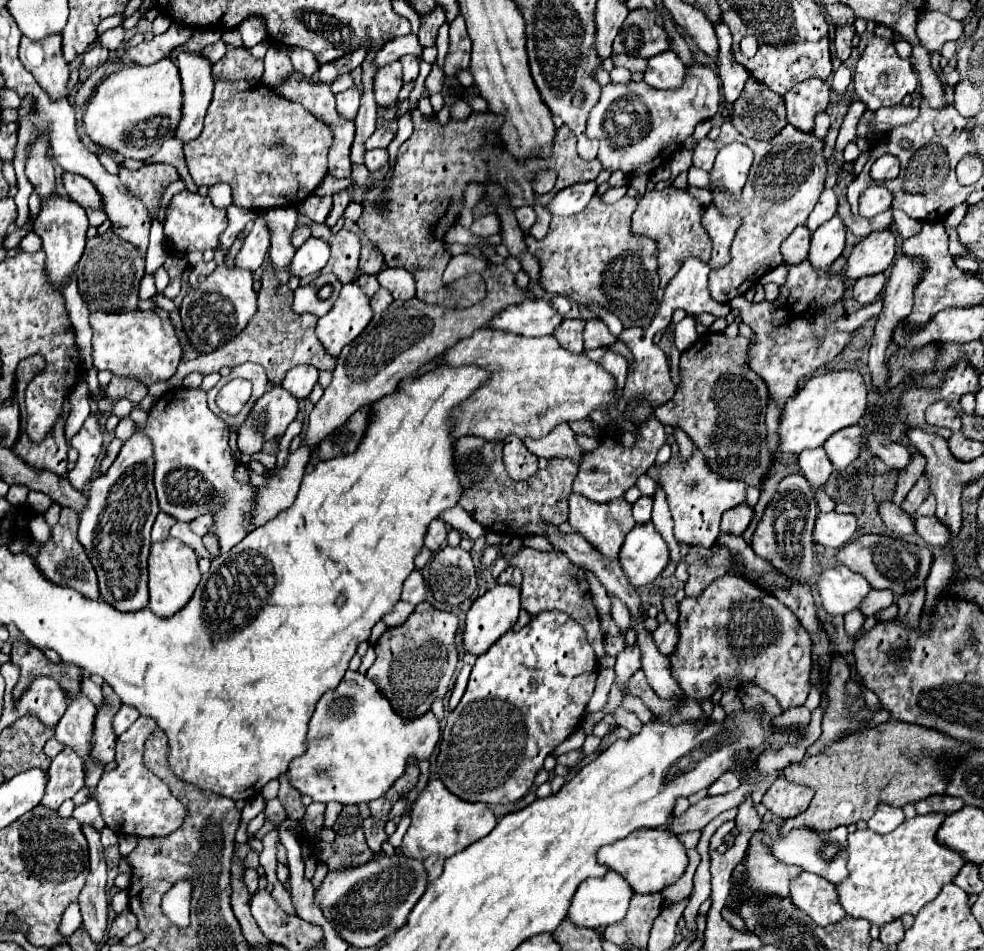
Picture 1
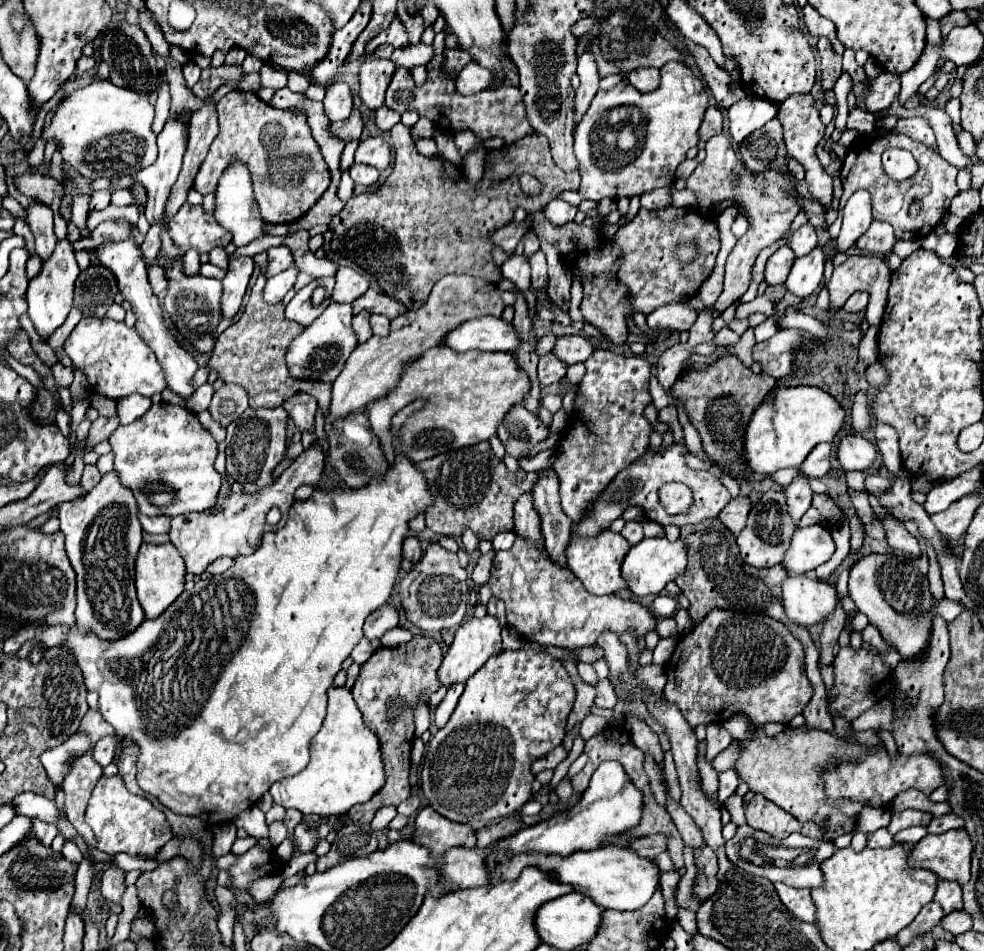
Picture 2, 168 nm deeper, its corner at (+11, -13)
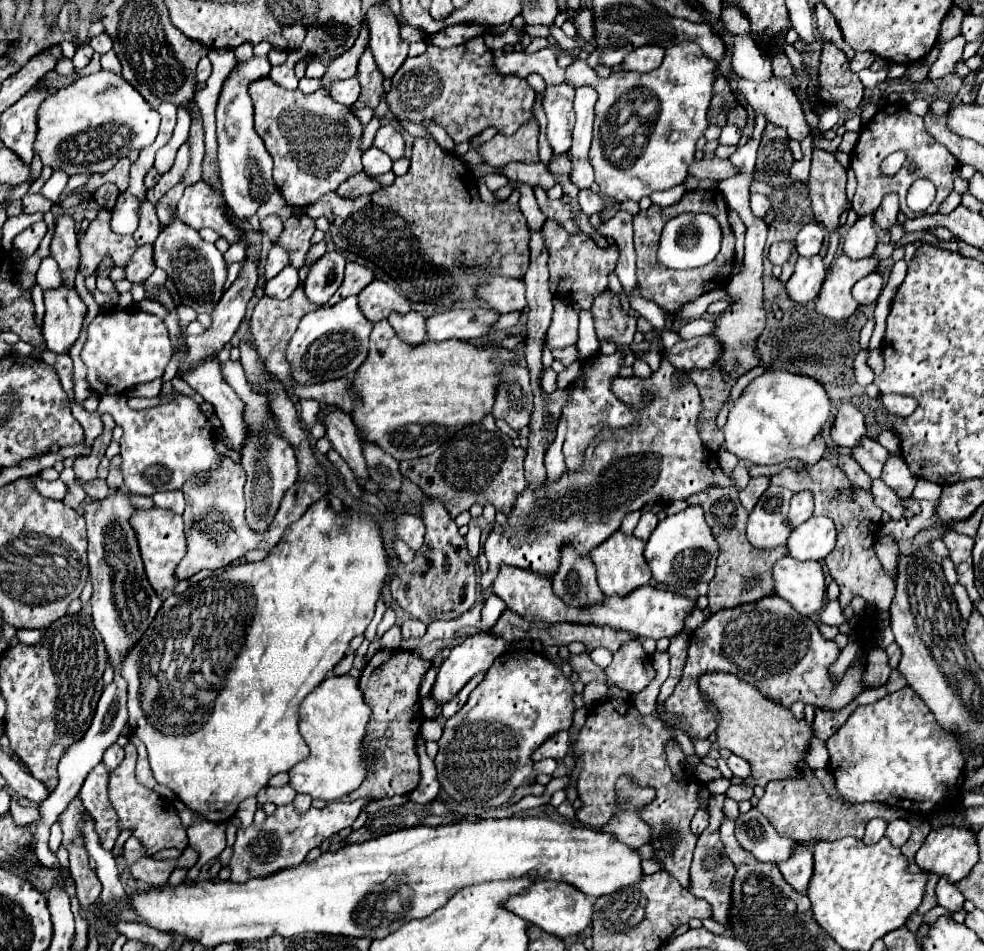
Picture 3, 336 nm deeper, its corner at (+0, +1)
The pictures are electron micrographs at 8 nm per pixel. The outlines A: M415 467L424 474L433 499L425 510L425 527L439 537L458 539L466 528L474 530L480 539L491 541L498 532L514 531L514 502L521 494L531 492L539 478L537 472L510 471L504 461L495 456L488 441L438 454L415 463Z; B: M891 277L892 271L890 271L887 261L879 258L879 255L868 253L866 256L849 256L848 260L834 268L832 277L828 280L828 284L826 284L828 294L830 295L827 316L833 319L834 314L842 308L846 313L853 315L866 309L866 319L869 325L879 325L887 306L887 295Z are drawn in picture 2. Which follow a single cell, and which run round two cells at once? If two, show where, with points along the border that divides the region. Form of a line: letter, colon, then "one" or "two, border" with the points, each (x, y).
A: one
B: two, border (843, 307), (847, 298), (854, 291), (863, 290), (869, 296), (866, 309)

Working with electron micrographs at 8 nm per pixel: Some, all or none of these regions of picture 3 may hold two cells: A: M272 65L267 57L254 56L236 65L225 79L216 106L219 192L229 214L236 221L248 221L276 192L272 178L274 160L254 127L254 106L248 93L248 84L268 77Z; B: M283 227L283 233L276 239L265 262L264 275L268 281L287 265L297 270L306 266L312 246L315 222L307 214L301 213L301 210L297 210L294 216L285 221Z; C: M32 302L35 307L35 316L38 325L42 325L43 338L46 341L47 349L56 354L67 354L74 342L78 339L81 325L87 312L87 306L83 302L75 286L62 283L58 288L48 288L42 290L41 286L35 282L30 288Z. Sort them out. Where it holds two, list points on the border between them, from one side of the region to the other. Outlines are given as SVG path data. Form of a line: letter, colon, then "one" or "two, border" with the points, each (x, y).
A: one
B: two, border (275, 244), (286, 249), (289, 253), (290, 264)
C: two, border (43, 290), (44, 312), (41, 317), (42, 324)

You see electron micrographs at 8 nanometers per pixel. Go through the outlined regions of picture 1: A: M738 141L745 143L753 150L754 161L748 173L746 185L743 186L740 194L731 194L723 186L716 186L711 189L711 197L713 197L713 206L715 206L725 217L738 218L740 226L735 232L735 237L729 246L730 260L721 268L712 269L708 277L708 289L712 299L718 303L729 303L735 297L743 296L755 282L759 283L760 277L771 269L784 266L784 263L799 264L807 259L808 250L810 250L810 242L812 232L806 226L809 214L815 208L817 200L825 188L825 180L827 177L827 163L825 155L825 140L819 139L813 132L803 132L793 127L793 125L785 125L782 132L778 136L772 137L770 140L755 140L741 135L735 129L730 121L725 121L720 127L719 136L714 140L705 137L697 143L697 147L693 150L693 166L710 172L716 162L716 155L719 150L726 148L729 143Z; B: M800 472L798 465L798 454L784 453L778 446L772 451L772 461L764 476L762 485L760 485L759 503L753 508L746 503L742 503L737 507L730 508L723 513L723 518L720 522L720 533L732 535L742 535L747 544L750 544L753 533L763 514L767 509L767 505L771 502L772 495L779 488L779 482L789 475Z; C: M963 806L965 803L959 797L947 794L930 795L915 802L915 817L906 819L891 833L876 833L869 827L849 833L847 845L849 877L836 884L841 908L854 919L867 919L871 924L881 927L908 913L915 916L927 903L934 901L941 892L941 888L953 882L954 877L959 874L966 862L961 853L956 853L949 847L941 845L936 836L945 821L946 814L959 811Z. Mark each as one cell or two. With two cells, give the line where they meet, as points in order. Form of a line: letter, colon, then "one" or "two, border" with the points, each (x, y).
A: two, border (805, 225), (797, 226), (779, 246), (784, 262)
B: two, border (754, 509), (752, 518), (742, 534)
C: two, border (916, 814), (932, 811), (941, 811), (945, 814)

